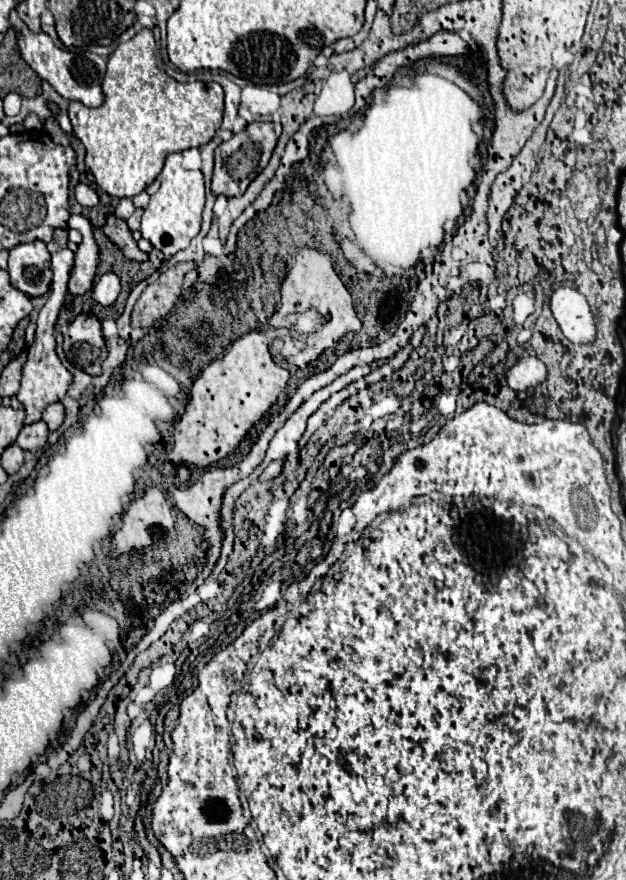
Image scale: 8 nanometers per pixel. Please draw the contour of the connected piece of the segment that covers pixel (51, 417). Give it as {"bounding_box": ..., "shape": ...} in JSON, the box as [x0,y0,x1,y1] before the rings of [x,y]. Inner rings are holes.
{"bounding_box":[42,403,64,431],"shape":[[[62,403],[48,405],[44,409],[44,413],[42,413],[42,421],[48,425],[50,431],[56,431],[62,425],[62,421],[64,421],[64,407],[62,407]]]}

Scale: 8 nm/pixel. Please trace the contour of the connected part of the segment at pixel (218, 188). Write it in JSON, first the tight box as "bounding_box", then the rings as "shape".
{"bounding_box":[212,123,282,197],"shape":[[[250,123],[242,133],[234,135],[230,141],[220,143],[216,147],[216,159],[214,159],[214,177],[212,177],[212,193],[214,195],[226,195],[226,197],[240,197],[250,181],[268,165],[270,155],[276,147],[276,141],[282,133],[280,123]]]}

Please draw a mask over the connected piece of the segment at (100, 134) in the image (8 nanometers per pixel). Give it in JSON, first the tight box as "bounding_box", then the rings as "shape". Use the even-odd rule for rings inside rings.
{"bounding_box":[70,29,224,197],"shape":[[[142,29],[134,39],[116,47],[108,59],[106,77],[102,81],[106,101],[102,107],[86,107],[80,101],[70,101],[70,121],[74,125],[74,135],[86,147],[86,167],[92,171],[96,183],[110,197],[134,197],[144,191],[162,171],[164,159],[170,153],[184,151],[190,147],[206,145],[216,129],[220,129],[224,113],[224,91],[218,83],[178,83],[168,77],[160,67],[156,57],[156,41],[150,29]]]}

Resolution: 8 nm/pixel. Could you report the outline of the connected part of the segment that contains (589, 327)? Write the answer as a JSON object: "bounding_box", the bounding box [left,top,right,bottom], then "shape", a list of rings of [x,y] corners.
{"bounding_box":[550,287,596,345],"shape":[[[558,287],[550,297],[550,307],[568,341],[574,345],[596,341],[594,315],[582,293],[572,287]]]}

